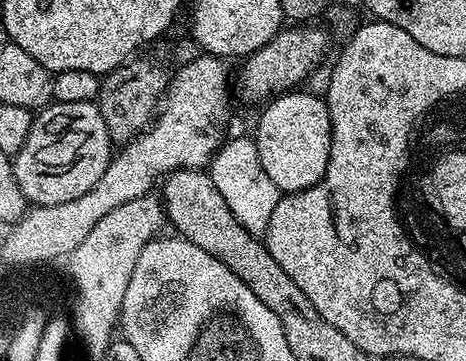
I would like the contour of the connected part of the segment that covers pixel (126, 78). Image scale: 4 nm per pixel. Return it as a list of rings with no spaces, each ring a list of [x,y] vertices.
[[[133,57],[101,79],[101,92],[96,97],[97,108],[103,113],[107,133],[114,144],[124,145],[140,135],[153,122],[169,90],[170,72],[165,72],[153,59]]]

